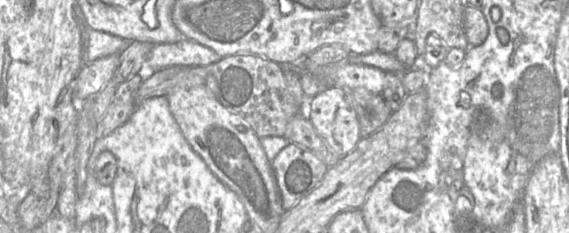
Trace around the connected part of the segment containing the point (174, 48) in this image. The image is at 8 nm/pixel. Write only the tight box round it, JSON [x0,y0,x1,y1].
[139,38,221,80]

